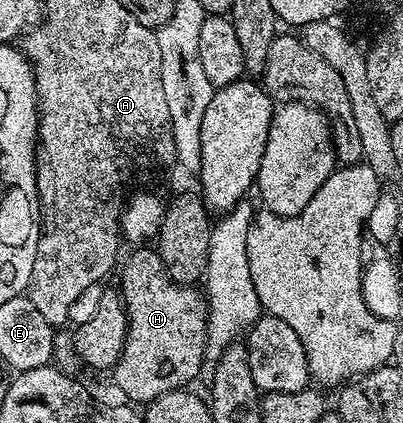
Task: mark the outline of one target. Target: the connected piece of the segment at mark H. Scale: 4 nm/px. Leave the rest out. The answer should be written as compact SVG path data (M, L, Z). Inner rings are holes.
M139 245L135 252L128 257L127 260L124 258L122 260L121 266L118 268L119 271L119 284L117 284L117 290L123 300L123 307L127 311L127 340L123 346L123 352L119 354L118 361L115 362L113 368L113 376L115 375L115 383L128 395L130 402L135 405L146 405L154 401L157 397L161 397L165 393L170 391L178 391L180 389L186 388L187 383L190 379L195 379L199 375L199 370L205 367L205 356L207 353L207 337L209 334L209 328L207 326L207 301L202 290L196 289L191 285L184 285L182 283L173 282L167 275L167 270L165 265L161 261L158 250L151 245Z

